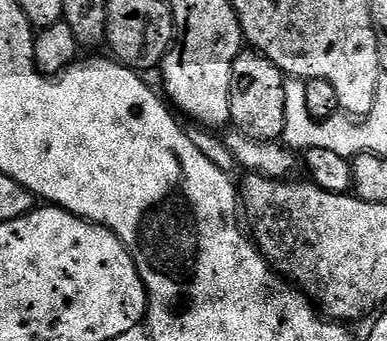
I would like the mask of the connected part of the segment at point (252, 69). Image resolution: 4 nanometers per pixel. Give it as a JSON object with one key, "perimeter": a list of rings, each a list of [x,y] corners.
{"perimeter":[[[243,50],[232,62],[230,124],[253,140],[281,141],[284,130],[284,86],[287,77],[266,56]]]}

